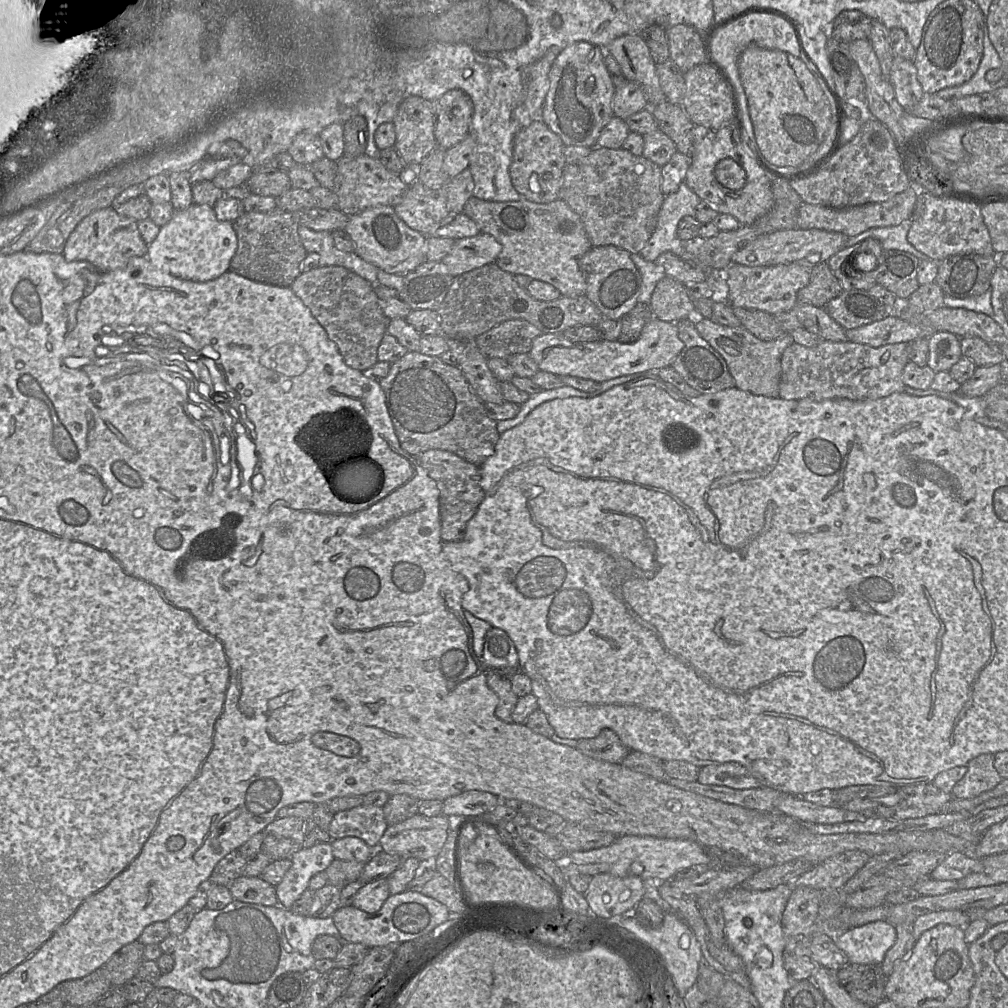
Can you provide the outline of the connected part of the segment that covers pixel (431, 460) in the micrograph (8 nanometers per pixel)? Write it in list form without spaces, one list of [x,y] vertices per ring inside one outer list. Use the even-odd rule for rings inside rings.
[[[430,449],[421,453],[418,461],[439,489],[442,542],[461,540],[468,521],[475,515],[484,499],[484,491],[480,484],[480,467],[441,449]]]

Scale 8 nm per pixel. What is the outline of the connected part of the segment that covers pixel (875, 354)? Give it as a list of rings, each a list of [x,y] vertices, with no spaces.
[[[826,340],[813,347],[792,342],[781,356],[779,397],[786,400],[810,398],[815,401],[878,399],[905,390],[902,372],[909,361],[906,342],[879,347],[848,340]]]

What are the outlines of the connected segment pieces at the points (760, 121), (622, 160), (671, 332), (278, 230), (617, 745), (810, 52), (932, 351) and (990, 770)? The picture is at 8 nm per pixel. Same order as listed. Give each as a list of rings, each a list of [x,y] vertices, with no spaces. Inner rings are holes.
[[[757,45],[748,46],[741,53],[738,70],[759,154],[775,169],[792,169],[805,162],[821,144],[831,117],[831,106],[814,75],[799,57]]]
[[[593,147],[590,154],[584,158],[582,161],[576,164],[568,164],[564,168],[564,173],[562,176],[562,186],[559,191],[559,199],[563,200],[568,204],[568,206],[578,214],[580,217],[589,241],[592,247],[596,246],[615,246],[617,248],[623,249],[628,253],[639,254],[644,248],[648,240],[650,239],[658,220],[658,215],[661,210],[665,195],[661,190],[662,184],[662,174],[661,167],[651,160],[641,156],[636,156],[629,151],[619,148],[619,149],[609,149],[604,147]]]
[[[653,317],[644,327],[639,339],[633,343],[602,339],[594,342],[574,342],[563,334],[542,334],[534,339],[528,354],[541,371],[560,377],[573,376],[602,383],[620,376],[654,372],[671,366],[683,348],[684,343],[678,336],[676,323]]]
[[[279,207],[268,212],[245,212],[233,226],[238,247],[229,271],[252,281],[291,288],[302,273],[302,262],[308,254],[298,233],[297,215]]]
[[[610,729],[602,730],[594,738],[578,740],[576,748],[586,756],[610,763],[621,763],[630,751]]]
[[[798,25],[801,50],[806,53],[824,79],[830,91],[834,91],[834,82],[826,54],[828,37],[821,26]]]
[[[936,332],[928,338],[927,365],[935,372],[948,371],[962,356],[960,337],[951,332]]]
[[[981,754],[969,761],[967,772],[953,787],[955,799],[971,799],[996,787],[1003,779],[994,767],[992,754]]]

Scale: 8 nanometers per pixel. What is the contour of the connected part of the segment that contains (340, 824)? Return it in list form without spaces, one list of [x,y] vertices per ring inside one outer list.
[[[362,804],[335,813],[328,833],[332,840],[357,837],[370,847],[378,848],[387,827],[383,808]]]

